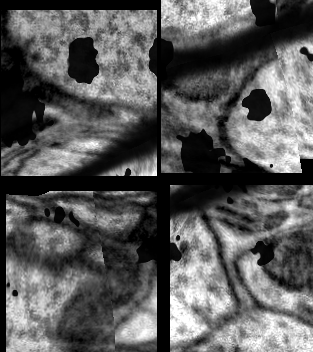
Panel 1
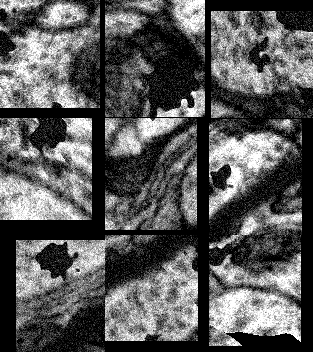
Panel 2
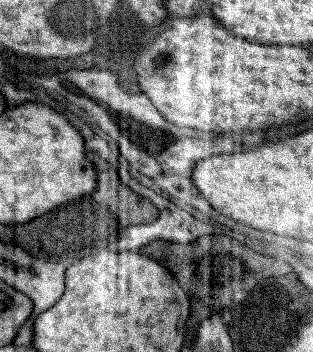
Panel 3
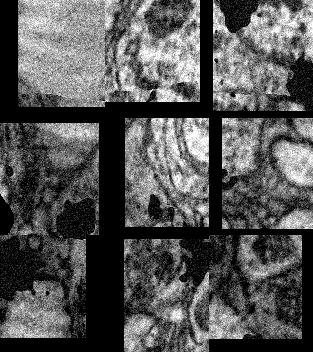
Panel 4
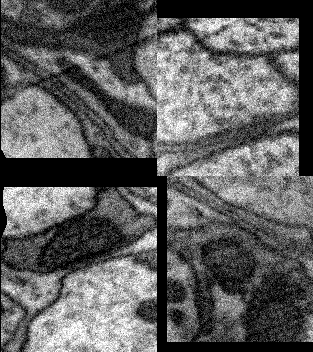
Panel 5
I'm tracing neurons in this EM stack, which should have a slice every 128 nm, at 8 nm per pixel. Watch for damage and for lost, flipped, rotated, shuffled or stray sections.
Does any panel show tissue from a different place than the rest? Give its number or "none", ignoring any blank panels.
4

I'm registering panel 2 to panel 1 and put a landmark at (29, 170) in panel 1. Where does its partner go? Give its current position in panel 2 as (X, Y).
(186, 174)

